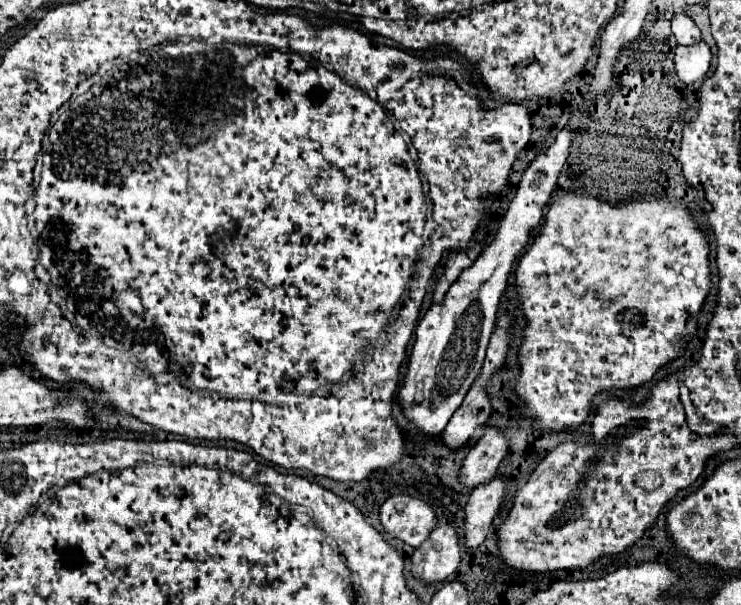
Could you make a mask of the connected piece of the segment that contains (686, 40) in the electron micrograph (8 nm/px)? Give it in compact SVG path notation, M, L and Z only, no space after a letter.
M675 14L671 20L671 30L677 42L683 46L697 44L701 40L701 30L695 26L695 22L687 14Z

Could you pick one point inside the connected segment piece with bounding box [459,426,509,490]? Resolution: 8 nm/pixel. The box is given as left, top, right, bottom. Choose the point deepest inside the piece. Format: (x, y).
(480, 466)

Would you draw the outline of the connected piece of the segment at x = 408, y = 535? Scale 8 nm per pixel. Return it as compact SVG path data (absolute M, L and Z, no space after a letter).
M405 494L387 498L379 508L379 520L387 534L417 548L435 528L435 512L419 498Z

